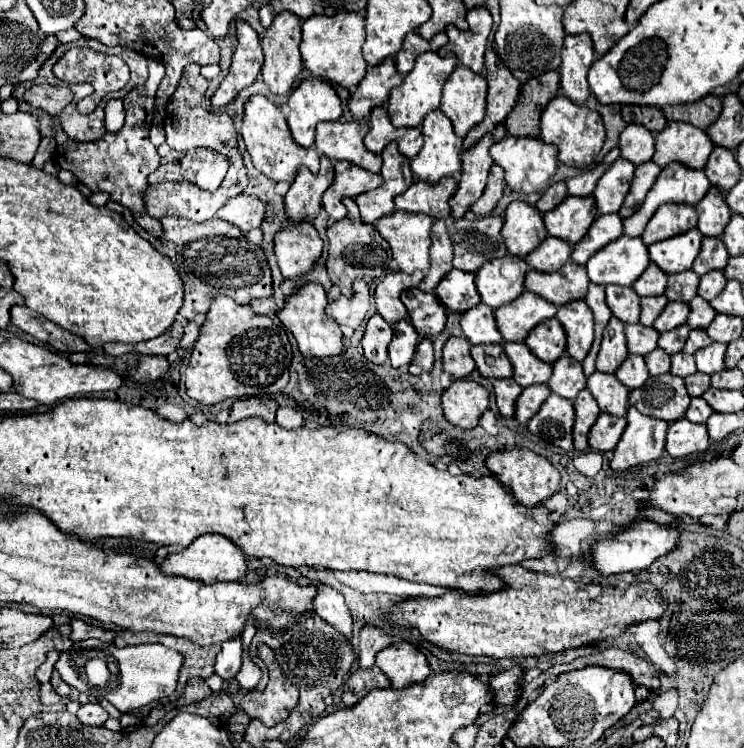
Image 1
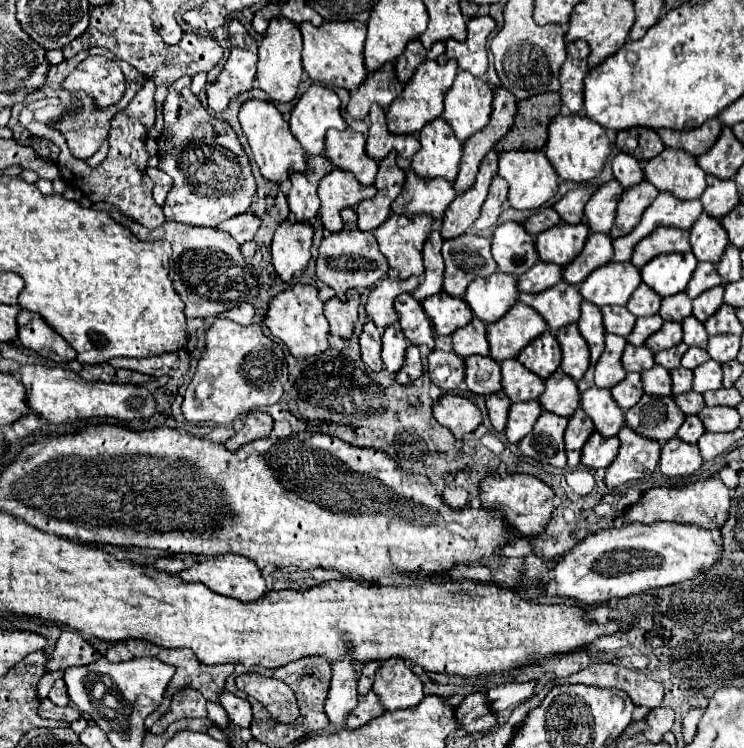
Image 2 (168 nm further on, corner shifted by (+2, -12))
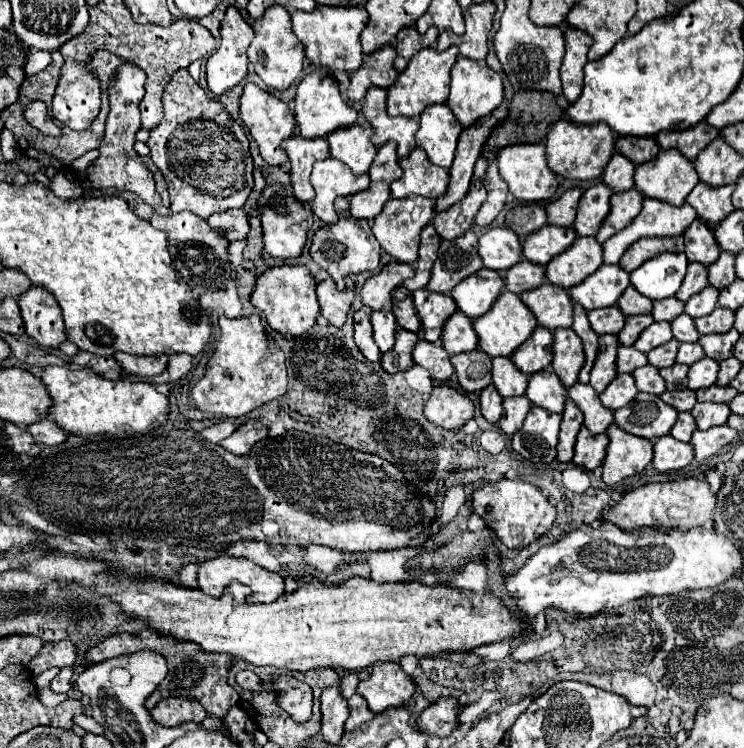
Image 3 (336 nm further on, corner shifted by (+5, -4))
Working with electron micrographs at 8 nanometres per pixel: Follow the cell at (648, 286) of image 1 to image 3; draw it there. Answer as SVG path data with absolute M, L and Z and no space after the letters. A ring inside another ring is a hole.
M629 286L623 296L619 298L617 306L621 308L621 312L625 316L633 316L633 314L651 314L653 308L653 300L649 300L647 296L643 296L641 292L635 292L633 286Z

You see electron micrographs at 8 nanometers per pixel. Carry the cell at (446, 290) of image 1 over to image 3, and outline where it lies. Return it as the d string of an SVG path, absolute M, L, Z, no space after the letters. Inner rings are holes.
M423 288L413 292L413 302L419 314L421 326L425 330L425 340L437 342L443 334L443 324L457 310L455 300L451 300L451 296L447 294L439 294Z

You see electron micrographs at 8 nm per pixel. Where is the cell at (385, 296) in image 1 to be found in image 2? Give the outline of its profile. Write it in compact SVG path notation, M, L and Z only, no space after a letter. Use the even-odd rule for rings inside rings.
M384 278L382 282L376 284L376 288L370 292L368 302L366 302L366 314L368 318L380 328L384 330L388 324L398 322L398 314L394 310L394 300L396 296L404 294L404 292L412 292L418 286L418 278L408 278L408 280L392 280L392 278Z

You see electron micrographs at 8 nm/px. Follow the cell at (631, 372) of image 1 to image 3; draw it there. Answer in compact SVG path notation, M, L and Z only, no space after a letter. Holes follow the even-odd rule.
M617 374L617 378L607 386L607 390L599 394L599 398L607 408L617 410L629 404L637 396L637 392L639 390L635 388L635 380L631 374Z

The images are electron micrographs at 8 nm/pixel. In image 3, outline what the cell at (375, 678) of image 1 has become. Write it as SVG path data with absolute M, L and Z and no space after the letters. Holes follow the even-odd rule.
M353 694L353 696L349 698L349 708L351 708L351 714L349 714L347 722L345 722L345 730L347 730L347 732L359 728L363 722L369 722L369 720L375 716L375 714L369 710L369 706L367 706L367 702L365 702L365 698L363 698L361 694Z

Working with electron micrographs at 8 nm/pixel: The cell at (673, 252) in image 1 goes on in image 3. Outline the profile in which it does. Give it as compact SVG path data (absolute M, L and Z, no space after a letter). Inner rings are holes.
M663 252L633 270L631 284L651 300L675 296L685 278L687 264L685 252Z

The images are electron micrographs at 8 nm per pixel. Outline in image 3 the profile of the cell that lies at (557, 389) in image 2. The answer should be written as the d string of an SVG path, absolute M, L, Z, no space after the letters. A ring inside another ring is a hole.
M545 368L537 374L531 374L525 396L529 396L535 406L561 414L565 408L567 392L565 392L565 386L561 384L561 380L557 378L557 374L553 372L553 368Z

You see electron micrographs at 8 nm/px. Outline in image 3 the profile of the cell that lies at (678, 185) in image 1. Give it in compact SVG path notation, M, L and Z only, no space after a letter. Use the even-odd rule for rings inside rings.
M647 196L639 216L603 244L603 262L617 264L623 252L639 238L683 234L695 218L695 208L691 208L687 202L683 206L671 206L663 200Z

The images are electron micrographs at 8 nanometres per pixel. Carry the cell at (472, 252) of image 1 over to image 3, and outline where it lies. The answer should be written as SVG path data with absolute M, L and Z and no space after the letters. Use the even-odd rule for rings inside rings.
M467 230L457 240L441 240L437 262L431 270L431 280L427 290L449 294L465 276L471 276L483 268L479 258L477 234Z

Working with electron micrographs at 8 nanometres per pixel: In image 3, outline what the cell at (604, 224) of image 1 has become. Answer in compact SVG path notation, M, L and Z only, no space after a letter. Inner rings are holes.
M595 236L577 238L563 256L555 256L551 264L545 266L547 280L555 286L571 288L583 282L589 274L593 274L603 264L603 248L595 240Z

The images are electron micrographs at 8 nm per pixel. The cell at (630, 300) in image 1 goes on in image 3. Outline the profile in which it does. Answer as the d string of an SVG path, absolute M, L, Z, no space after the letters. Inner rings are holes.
M607 306L589 312L591 328L597 334L619 334L625 326L625 314L617 306Z

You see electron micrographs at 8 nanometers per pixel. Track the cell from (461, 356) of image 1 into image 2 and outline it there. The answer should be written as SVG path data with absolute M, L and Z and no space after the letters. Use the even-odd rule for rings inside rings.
M432 350L428 354L428 376L442 392L450 392L464 380L464 360L454 352Z

